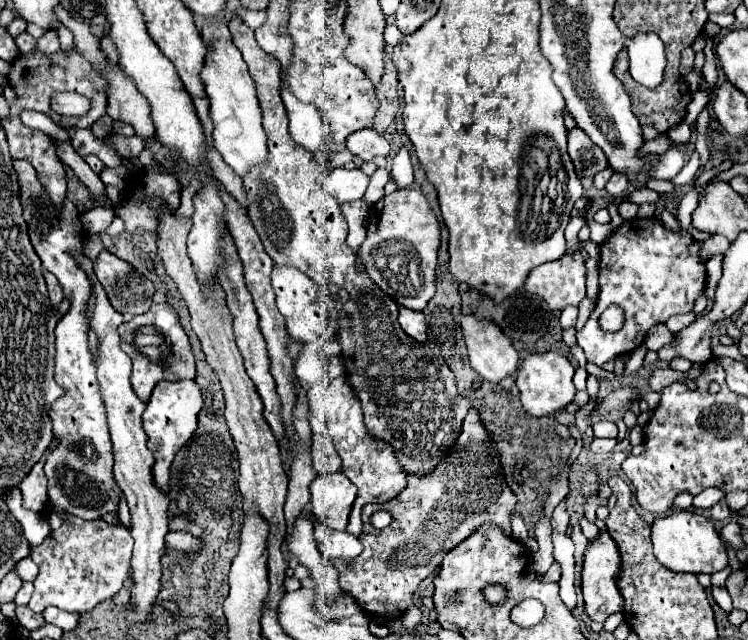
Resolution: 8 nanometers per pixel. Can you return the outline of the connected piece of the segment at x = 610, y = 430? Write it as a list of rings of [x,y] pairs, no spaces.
[[[597,420],[593,424],[593,432],[597,438],[615,438],[617,426],[615,426],[615,422],[609,422],[609,420]]]

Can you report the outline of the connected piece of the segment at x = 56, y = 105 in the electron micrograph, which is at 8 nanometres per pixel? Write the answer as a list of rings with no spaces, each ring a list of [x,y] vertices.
[[[55,92],[51,110],[63,116],[85,116],[91,110],[91,100],[79,92]]]

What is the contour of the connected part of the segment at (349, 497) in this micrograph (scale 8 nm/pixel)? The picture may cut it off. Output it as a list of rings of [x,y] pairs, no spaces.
[[[335,472],[317,476],[309,490],[315,518],[327,522],[333,530],[345,530],[357,486],[343,472]]]

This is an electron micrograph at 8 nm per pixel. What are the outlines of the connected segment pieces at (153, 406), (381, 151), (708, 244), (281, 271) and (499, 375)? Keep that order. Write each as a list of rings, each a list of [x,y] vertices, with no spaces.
[[[181,380],[181,382],[159,382],[149,398],[149,404],[143,412],[143,430],[149,436],[149,450],[155,456],[153,464],[153,480],[159,490],[165,494],[169,492],[169,476],[171,476],[171,462],[175,454],[185,446],[185,442],[193,436],[197,428],[197,414],[203,408],[201,390],[195,380]]]
[[[357,130],[347,138],[347,148],[353,156],[369,162],[375,156],[389,156],[389,142],[375,130]]]
[[[711,236],[709,240],[703,240],[701,246],[703,246],[701,258],[703,258],[703,260],[709,260],[709,258],[715,256],[715,254],[723,254],[723,252],[729,248],[729,240],[723,238],[723,236]]]
[[[275,266],[271,274],[271,284],[277,294],[277,308],[285,316],[289,336],[303,344],[317,338],[321,328],[327,324],[327,308],[319,306],[317,302],[317,284],[311,278],[305,278],[305,274],[301,274],[299,270],[293,270],[289,266]]]
[[[467,314],[461,318],[461,330],[463,338],[467,342],[469,350],[469,362],[477,374],[481,374],[487,382],[499,384],[503,378],[513,376],[519,366],[519,354],[513,348],[511,338],[503,334],[503,330],[493,320],[477,320],[473,314]]]

